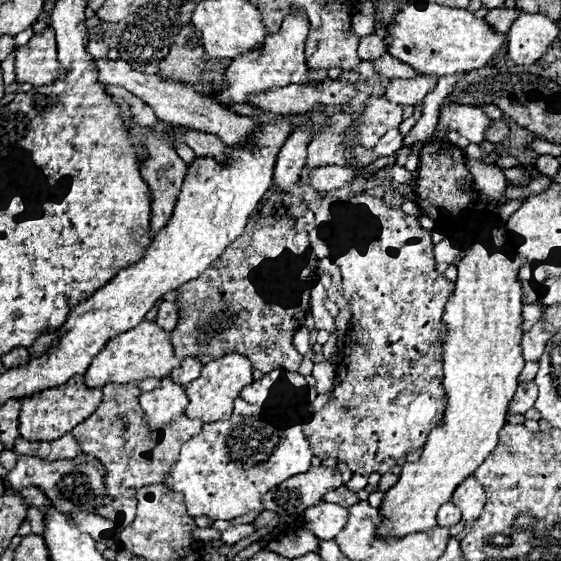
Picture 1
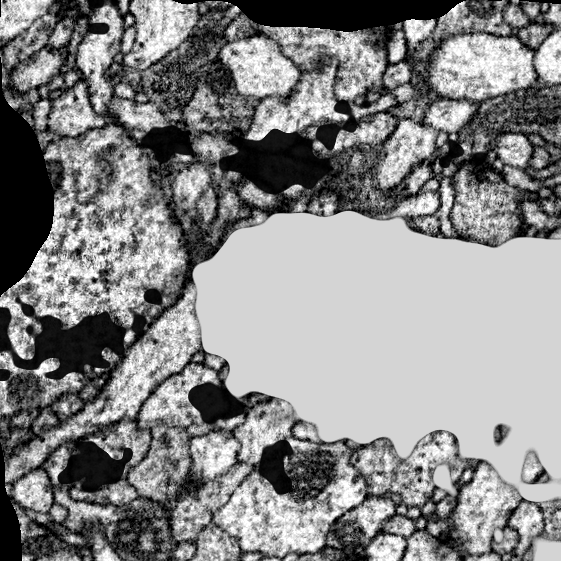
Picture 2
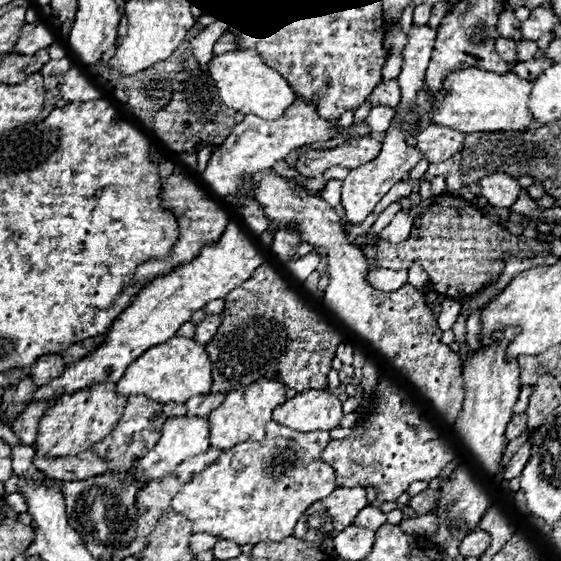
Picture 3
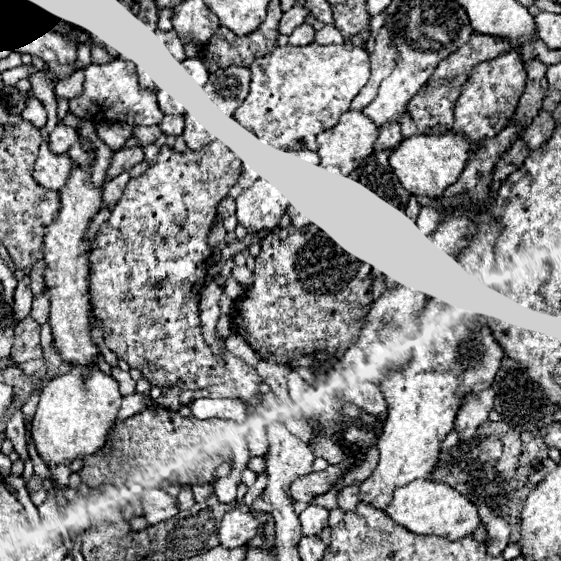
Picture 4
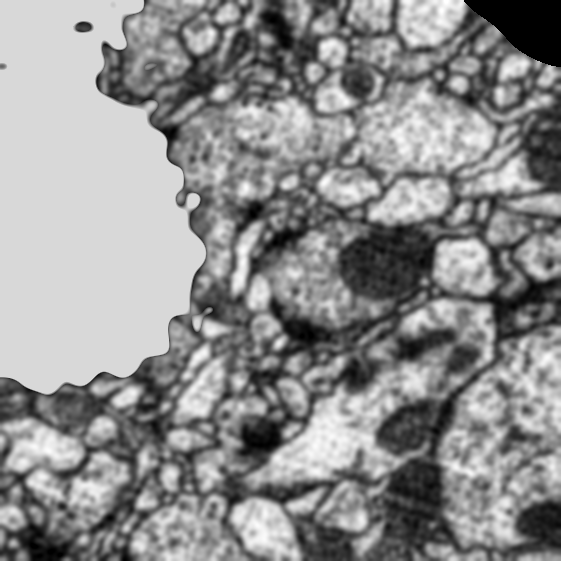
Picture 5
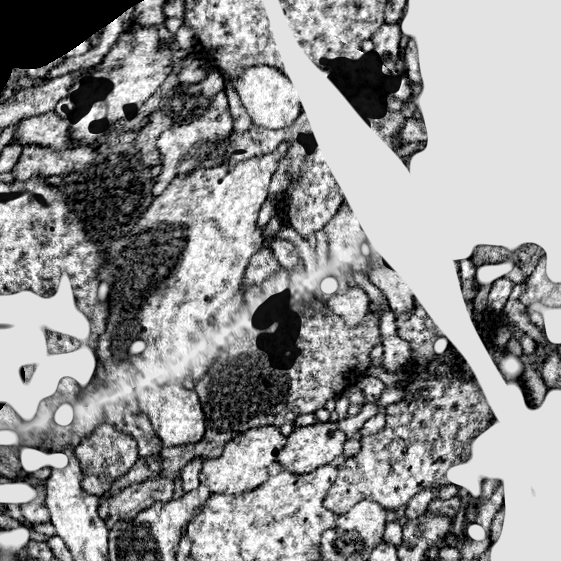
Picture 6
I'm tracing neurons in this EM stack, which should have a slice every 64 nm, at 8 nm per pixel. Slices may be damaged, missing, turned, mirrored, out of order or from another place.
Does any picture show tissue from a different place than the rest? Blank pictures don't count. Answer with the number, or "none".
none

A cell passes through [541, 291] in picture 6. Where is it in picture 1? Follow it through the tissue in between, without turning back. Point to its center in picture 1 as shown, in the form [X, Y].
[548, 230]

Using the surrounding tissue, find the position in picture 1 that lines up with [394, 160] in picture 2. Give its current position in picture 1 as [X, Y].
[359, 129]

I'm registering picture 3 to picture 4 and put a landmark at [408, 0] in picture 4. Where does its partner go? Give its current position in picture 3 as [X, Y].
[111, 545]

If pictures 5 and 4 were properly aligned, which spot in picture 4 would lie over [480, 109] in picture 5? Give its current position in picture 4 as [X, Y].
[336, 42]

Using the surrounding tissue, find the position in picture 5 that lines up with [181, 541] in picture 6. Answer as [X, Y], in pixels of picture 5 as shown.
[499, 150]

